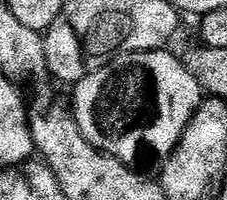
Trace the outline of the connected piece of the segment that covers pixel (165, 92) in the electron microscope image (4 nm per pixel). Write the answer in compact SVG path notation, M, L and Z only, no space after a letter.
M169 49L149 50L139 54L124 54L115 58L109 66L89 74L74 87L74 110L72 117L88 144L102 150L108 156L119 158L126 166L141 168L146 172L158 172L166 165L174 150L182 143L185 132L194 120L194 115L204 103L200 84L188 72L185 61Z

